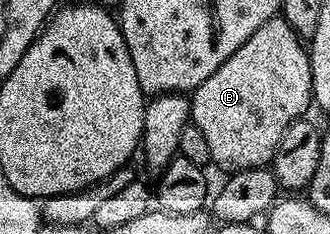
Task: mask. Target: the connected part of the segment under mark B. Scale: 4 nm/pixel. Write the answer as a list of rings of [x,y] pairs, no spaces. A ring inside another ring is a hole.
[[[280,16],[268,18],[199,88],[192,91],[189,103],[189,116],[192,125],[203,132],[207,145],[213,157],[212,165],[218,166],[224,172],[246,170],[247,168],[268,167],[273,161],[275,152],[283,140],[283,132],[292,122],[298,121],[301,114],[313,102],[313,85],[311,84],[311,64],[306,43],[287,24],[287,20]]]

